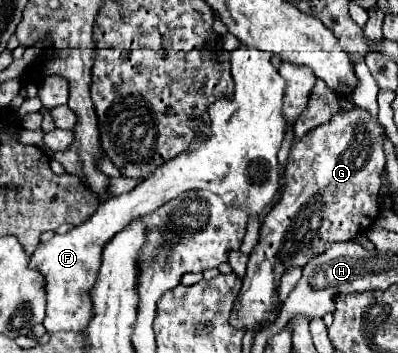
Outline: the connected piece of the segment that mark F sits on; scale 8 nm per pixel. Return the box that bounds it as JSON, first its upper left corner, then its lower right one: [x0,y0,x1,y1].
[29,45,285,335]

